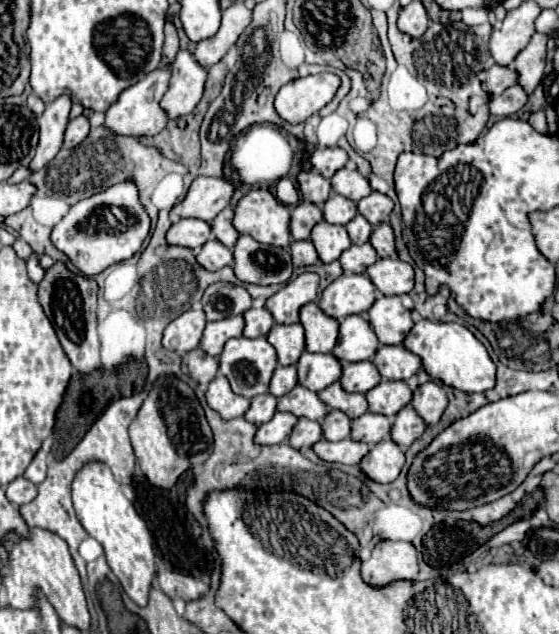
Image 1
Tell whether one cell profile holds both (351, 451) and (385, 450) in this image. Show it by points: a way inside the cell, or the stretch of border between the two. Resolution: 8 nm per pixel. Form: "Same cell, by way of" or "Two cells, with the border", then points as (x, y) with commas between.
Two cells, with the border (359, 467), (361, 460), (367, 454), (369, 454), (372, 447)

